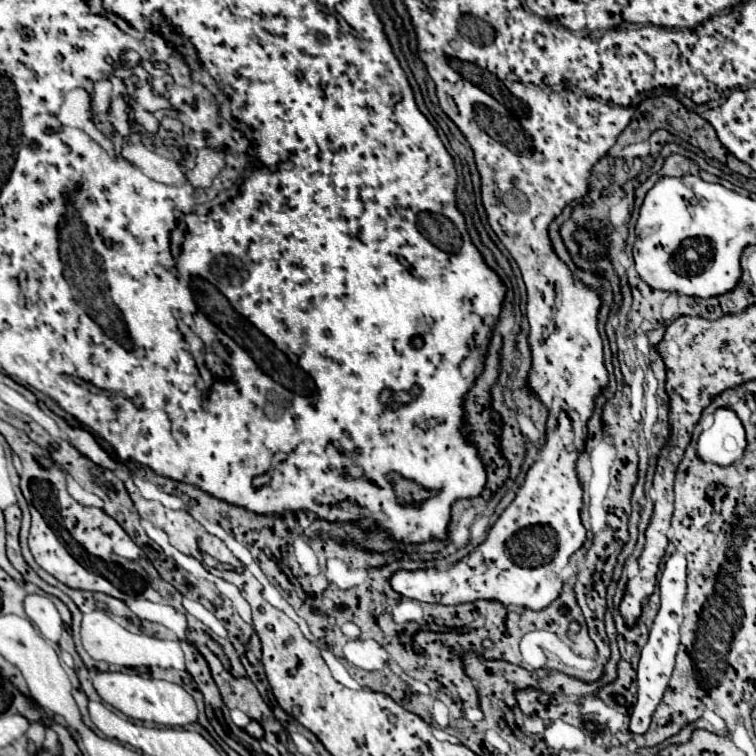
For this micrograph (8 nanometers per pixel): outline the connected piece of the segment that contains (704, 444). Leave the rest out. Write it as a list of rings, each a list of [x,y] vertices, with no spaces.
[[[718,408],[714,412],[712,428],[700,434],[698,456],[708,462],[716,462],[720,466],[728,466],[742,456],[744,448],[746,438],[742,422],[732,410]]]

